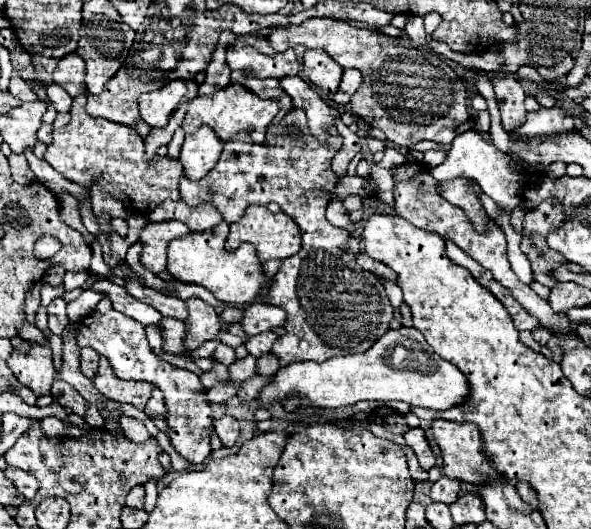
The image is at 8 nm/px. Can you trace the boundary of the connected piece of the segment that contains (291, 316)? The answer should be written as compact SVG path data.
M292 109L288 115L278 123L270 125L266 133L266 145L256 145L248 135L234 135L230 143L224 145L222 157L216 163L216 167L200 181L190 181L186 175L180 179L180 197L186 205L202 205L202 203L212 203L224 217L226 223L238 221L248 205L266 205L266 203L278 203L286 215L290 215L302 233L302 249L284 259L278 273L274 275L274 281L270 283L266 295L262 297L264 303L282 307L286 311L286 335L276 339L272 347L272 355L278 357L280 367L286 367L290 363L298 361L316 361L322 363L334 355L352 355L352 353L362 353L368 351L378 337L382 337L384 331L388 331L388 323L394 319L392 315L392 305L386 297L382 281L358 267L356 255L350 253L348 247L348 231L332 227L324 213L326 205L330 201L330 195L338 183L338 175L332 171L330 161L342 147L342 137L334 133L330 137L330 143L318 143L310 135L306 113Z

